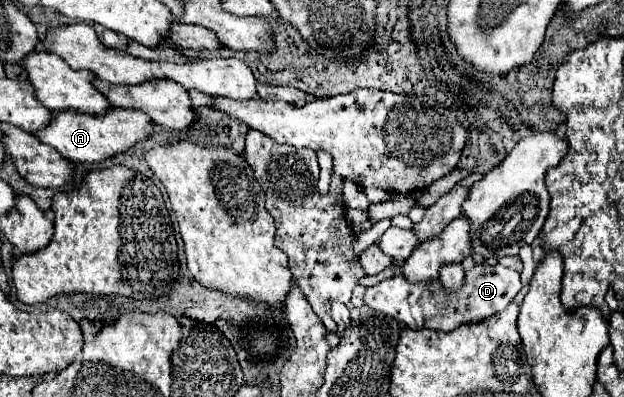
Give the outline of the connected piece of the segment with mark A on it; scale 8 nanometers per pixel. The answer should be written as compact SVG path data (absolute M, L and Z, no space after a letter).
M110 109L106 115L98 115L98 117L92 117L86 113L74 113L74 111L70 113L56 111L52 123L34 135L42 143L52 145L56 151L60 151L70 161L100 163L148 139L152 135L152 125L154 125L152 119L146 117L146 113L136 111L136 109Z

